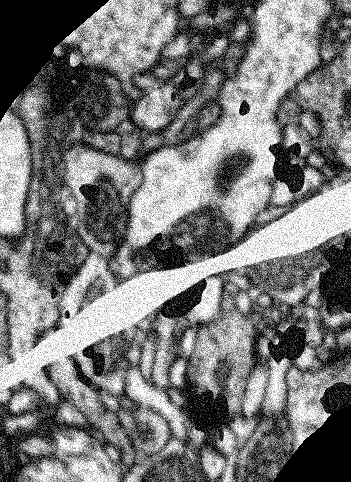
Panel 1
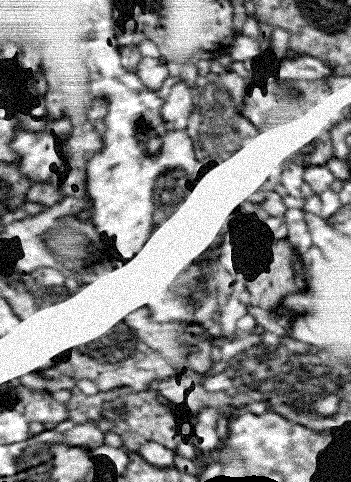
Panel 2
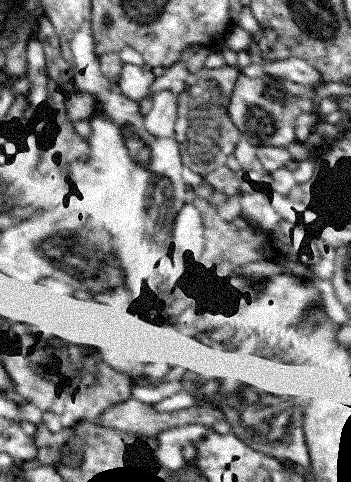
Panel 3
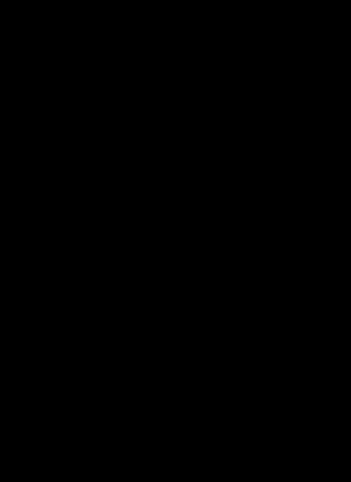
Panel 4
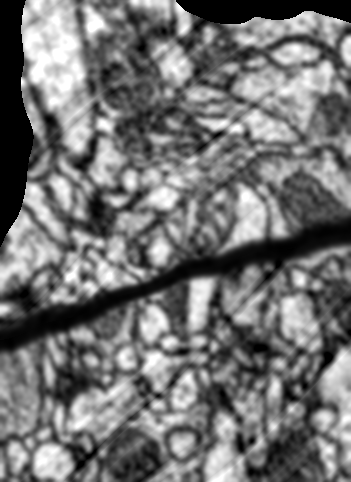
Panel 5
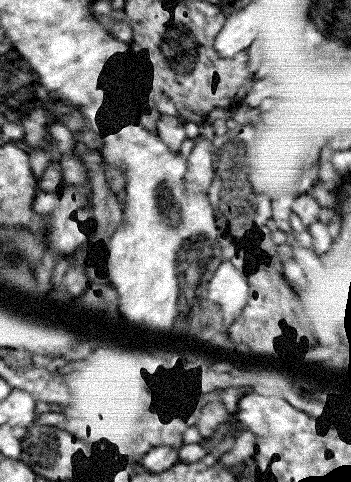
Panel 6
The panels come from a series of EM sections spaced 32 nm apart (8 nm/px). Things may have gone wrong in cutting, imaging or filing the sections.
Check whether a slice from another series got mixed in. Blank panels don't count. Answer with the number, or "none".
none

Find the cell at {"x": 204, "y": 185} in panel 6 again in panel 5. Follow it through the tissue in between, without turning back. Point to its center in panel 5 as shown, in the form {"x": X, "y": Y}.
{"x": 154, "y": 320}

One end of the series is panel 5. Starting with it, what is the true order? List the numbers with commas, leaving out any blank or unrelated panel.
5, 3, 2, 6, 1

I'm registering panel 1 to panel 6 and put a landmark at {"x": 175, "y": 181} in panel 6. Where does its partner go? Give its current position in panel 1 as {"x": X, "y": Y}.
{"x": 255, "y": 170}

